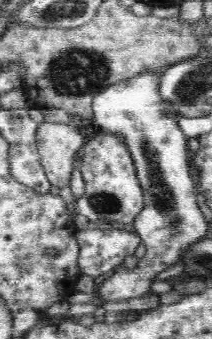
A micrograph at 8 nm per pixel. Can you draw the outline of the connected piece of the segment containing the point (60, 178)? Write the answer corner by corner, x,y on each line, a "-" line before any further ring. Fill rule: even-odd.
43,122
36,134
36,144
44,173
53,186
69,185
73,168
79,165
75,154
82,153
86,138
75,124

